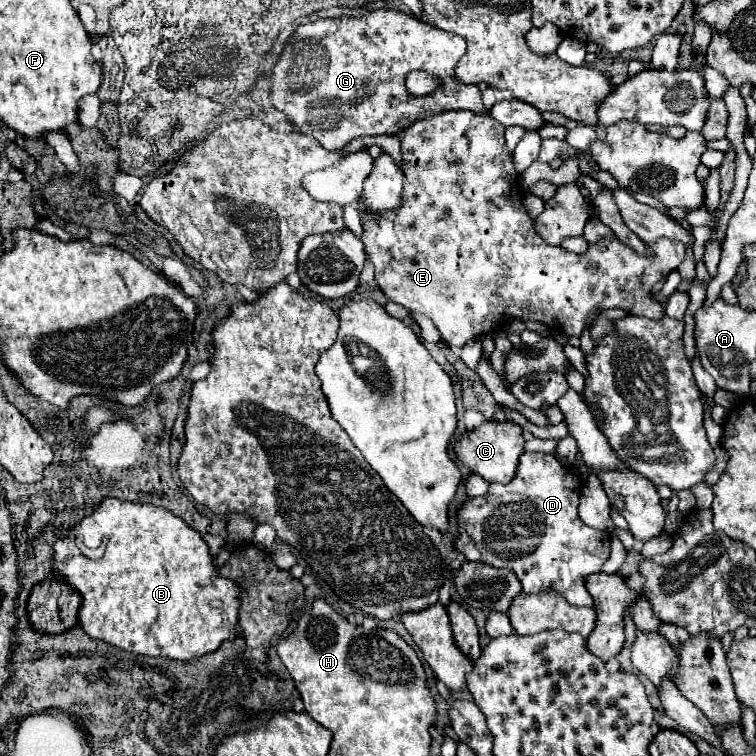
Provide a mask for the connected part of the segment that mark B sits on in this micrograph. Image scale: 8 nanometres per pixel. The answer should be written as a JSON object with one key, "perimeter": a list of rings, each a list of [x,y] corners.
{"perimeter":[[[103,498],[99,506],[107,506],[107,552],[103,554],[103,558],[91,560],[81,554],[73,536],[55,542],[53,572],[59,576],[51,572],[45,580],[35,584],[27,602],[29,620],[35,630],[55,634],[69,630],[77,624],[79,612],[79,624],[89,636],[133,654],[173,660],[193,660],[205,656],[209,652],[215,652],[225,640],[237,638],[235,628],[239,624],[239,596],[243,588],[239,588],[239,584],[235,584],[233,580],[219,576],[209,546],[197,530],[187,526],[187,522],[179,520],[169,510],[157,508],[153,504]]]}

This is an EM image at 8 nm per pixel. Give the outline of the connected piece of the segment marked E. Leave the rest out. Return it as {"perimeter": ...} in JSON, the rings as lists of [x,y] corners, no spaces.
{"perimeter":[[[471,110],[433,114],[405,128],[401,136],[405,172],[403,206],[389,210],[383,218],[371,218],[359,206],[365,228],[361,240],[369,260],[375,264],[375,280],[383,294],[409,312],[431,318],[443,342],[459,348],[481,334],[500,330],[508,319],[537,320],[559,328],[567,336],[581,338],[591,312],[623,308],[629,314],[651,320],[663,318],[663,304],[651,298],[651,288],[685,260],[683,246],[671,240],[655,242],[651,244],[655,258],[633,254],[617,238],[601,238],[597,244],[589,244],[583,256],[571,254],[561,246],[547,246],[535,234],[533,220],[523,204],[519,174],[505,146],[503,130],[505,126],[495,122],[491,114],[475,114]]]}

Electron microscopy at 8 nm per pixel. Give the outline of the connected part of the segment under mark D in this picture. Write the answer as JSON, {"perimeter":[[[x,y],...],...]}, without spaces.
{"perimeter":[[[525,452],[519,460],[519,470],[509,484],[491,484],[487,494],[471,498],[459,508],[459,538],[455,546],[467,560],[483,562],[495,568],[511,568],[523,582],[527,594],[539,594],[543,590],[555,590],[573,606],[593,606],[593,598],[585,588],[585,578],[599,572],[609,558],[611,538],[606,532],[599,532],[583,524],[577,514],[581,476],[573,468],[565,468],[553,454]]]}

